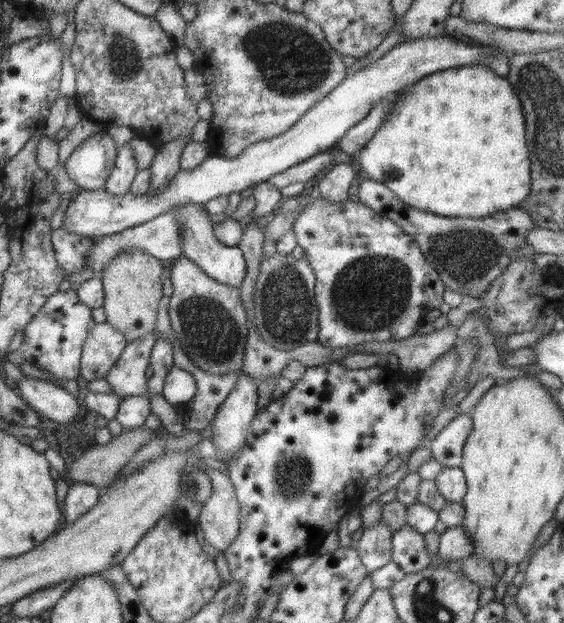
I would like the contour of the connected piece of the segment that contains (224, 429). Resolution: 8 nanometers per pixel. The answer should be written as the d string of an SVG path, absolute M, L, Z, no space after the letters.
M240 373L237 384L219 405L208 426L211 430L209 440L222 458L226 458L226 470L228 463L236 458L236 452L244 446L251 421L258 412L258 394L254 382L246 374Z

